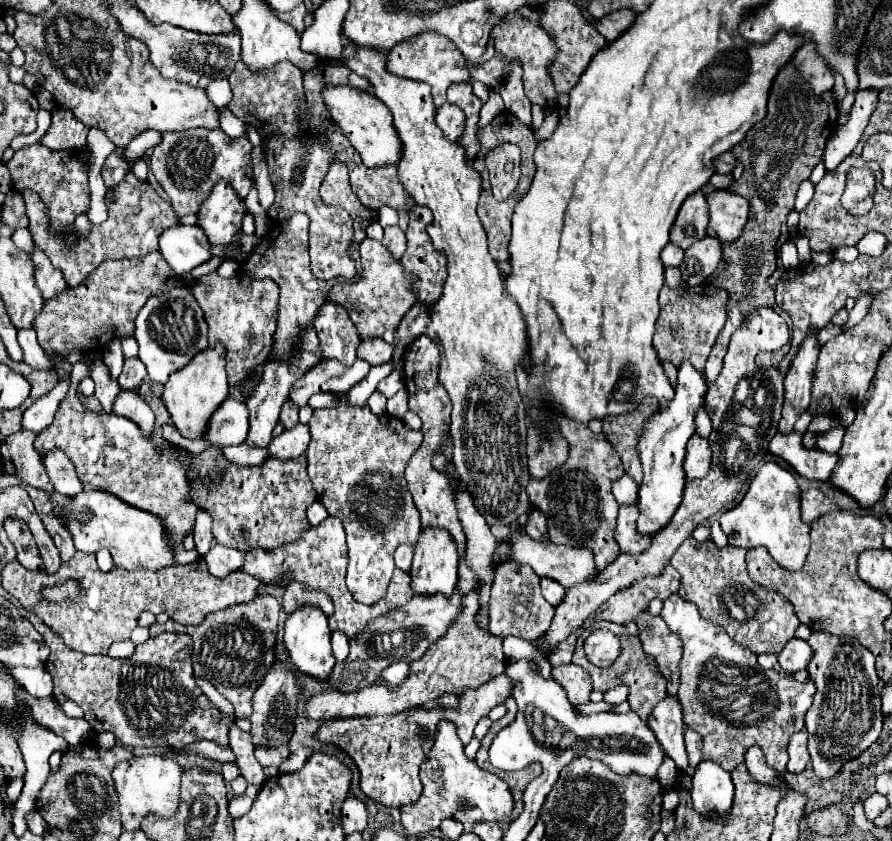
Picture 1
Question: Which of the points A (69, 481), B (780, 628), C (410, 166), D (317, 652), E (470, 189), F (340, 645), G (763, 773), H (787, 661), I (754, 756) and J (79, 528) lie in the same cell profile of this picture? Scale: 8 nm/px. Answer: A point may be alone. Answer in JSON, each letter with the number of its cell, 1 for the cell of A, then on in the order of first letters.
{"A":1,"B":2,"C":3,"D":4,"E":3,"F":5,"G":6,"H":7,"I":6,"J":8}

